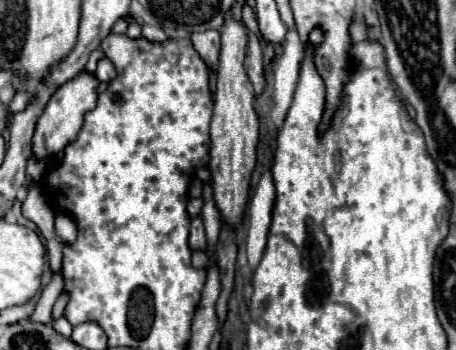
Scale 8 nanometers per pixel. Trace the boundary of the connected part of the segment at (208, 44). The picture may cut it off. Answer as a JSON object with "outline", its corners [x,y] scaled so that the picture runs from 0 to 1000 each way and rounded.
{"outline":[[[476,83],[441,89],[441,94],[419,94],[419,123],[441,157],[441,169],[463,191],[476,197],[480,174],[480,134],[485,134],[485,100]]]}

